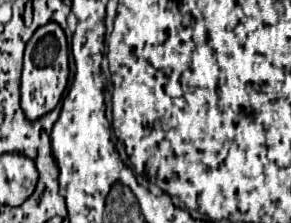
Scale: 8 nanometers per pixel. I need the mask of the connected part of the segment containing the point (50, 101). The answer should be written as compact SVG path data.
M48 22L34 32L34 36L26 44L24 52L24 70L22 70L22 84L20 84L20 106L28 120L38 120L44 114L52 112L68 84L68 44L66 36L60 26Z

